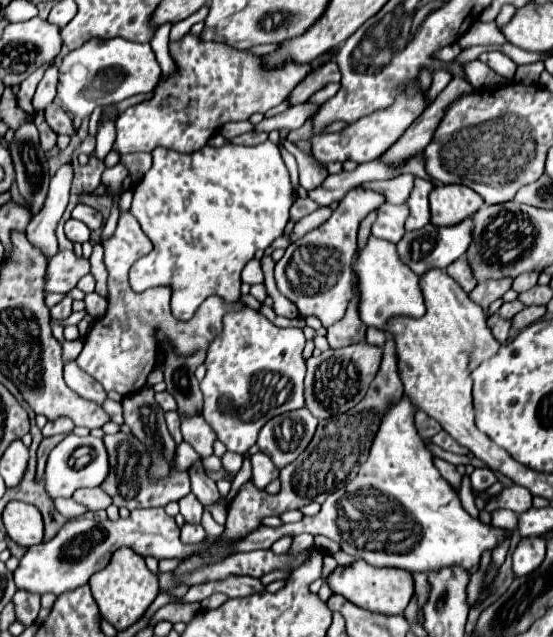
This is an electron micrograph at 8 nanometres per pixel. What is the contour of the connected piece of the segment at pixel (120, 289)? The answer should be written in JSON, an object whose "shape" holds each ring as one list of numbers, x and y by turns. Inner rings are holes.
{"shape":[[128,212,120,216,116,232,108,240,102,240,102,246,104,264,108,268,108,312,92,322,90,332,84,338,84,348,76,358,76,364,92,378,96,378,106,392,116,390,122,396,130,396,142,390,146,386,148,374,158,364,162,342,174,346,174,352,178,356,190,356,198,350,208,350,214,336,222,334,222,318,228,312,240,312,246,308,240,300,224,302,220,296,208,296,196,310,196,314,190,320,182,322,172,318,168,310,168,302,172,296,168,286,158,286,136,294,128,284,128,270,132,262,150,252,152,242,146,238,136,218]]}

